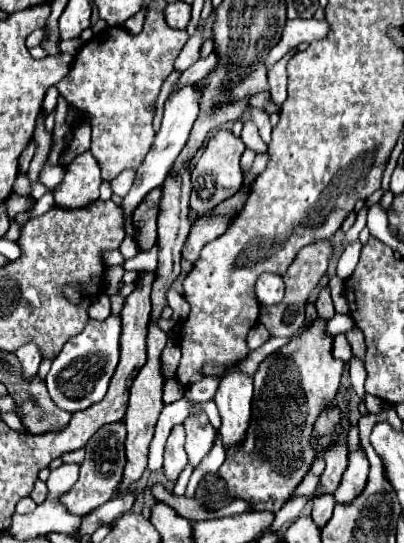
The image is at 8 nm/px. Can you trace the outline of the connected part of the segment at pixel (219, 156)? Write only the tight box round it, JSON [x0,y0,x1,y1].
[190,130,246,214]

